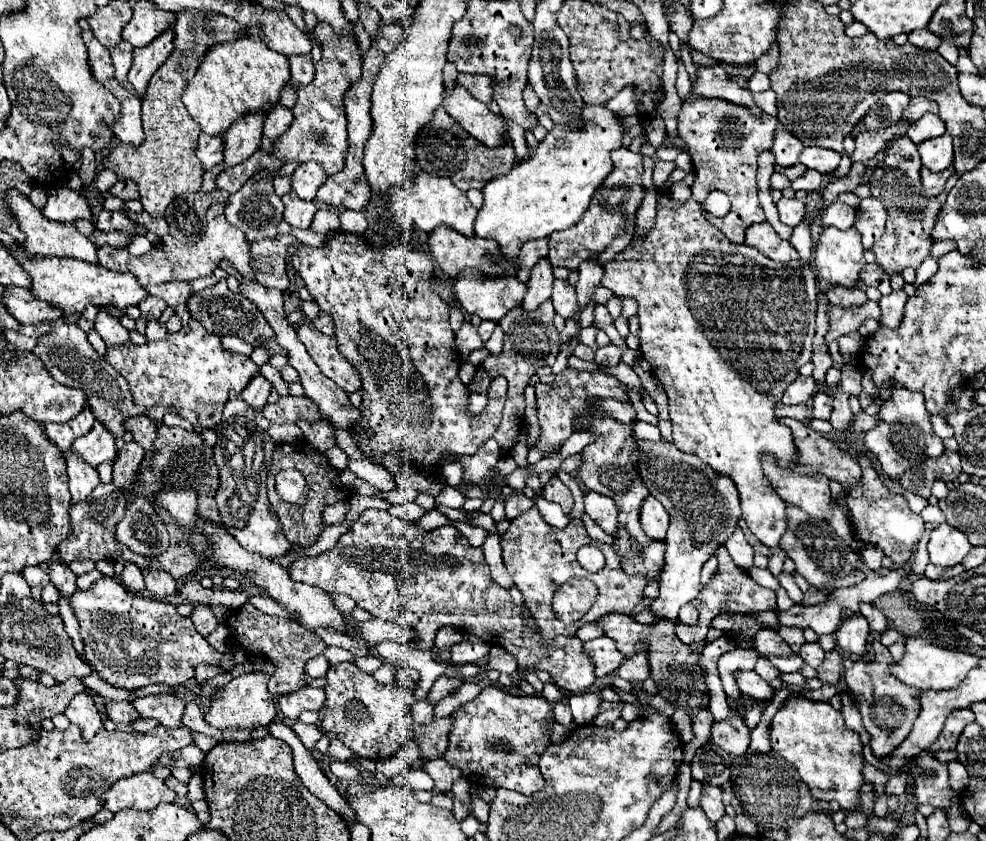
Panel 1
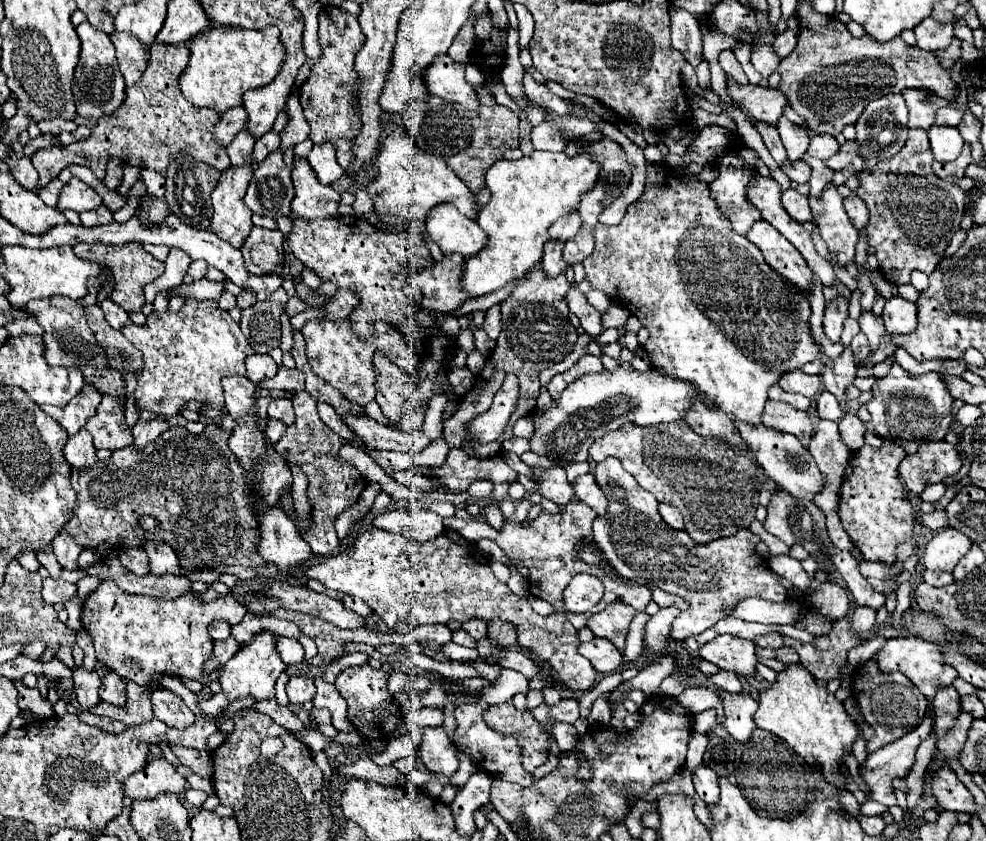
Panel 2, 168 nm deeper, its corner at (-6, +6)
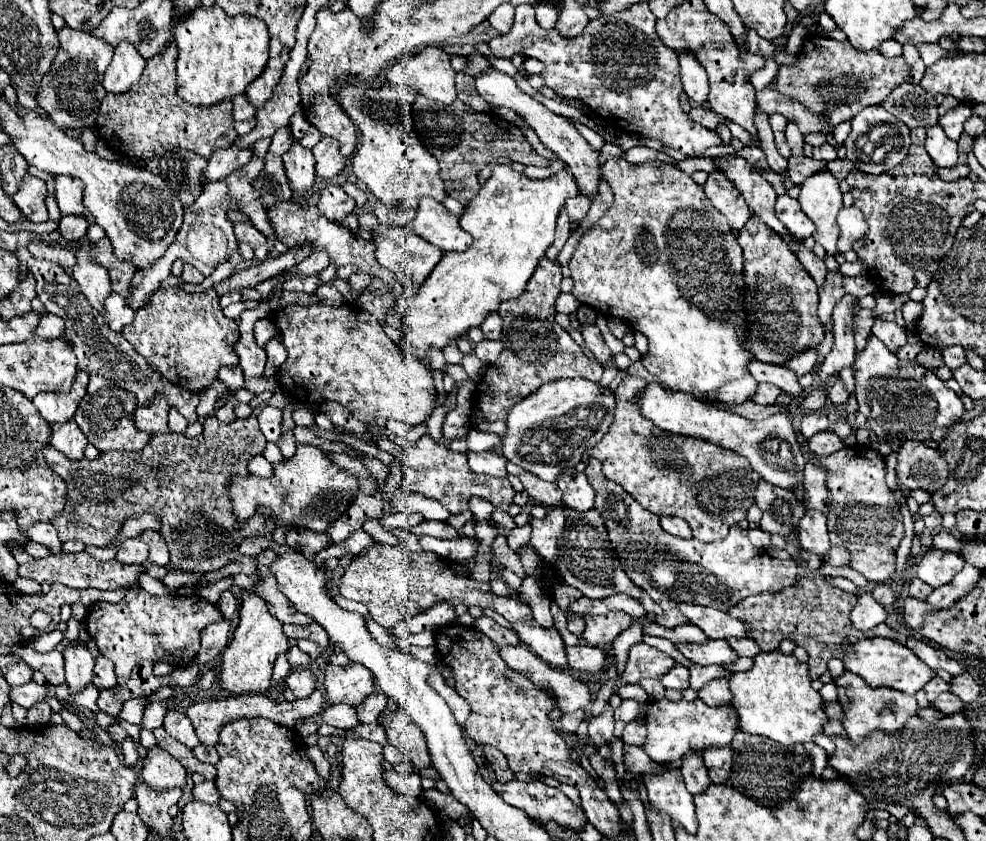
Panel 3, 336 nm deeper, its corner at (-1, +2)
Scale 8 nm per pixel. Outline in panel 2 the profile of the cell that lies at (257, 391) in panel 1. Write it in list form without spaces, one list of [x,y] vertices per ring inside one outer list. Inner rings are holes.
[[[251,354],[247,356],[247,378],[251,378],[253,384],[259,384],[265,378],[273,378],[279,370],[275,360],[269,354]]]

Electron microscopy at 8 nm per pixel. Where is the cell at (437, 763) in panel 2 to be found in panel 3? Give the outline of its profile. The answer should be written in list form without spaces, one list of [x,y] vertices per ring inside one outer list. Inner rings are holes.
[[[398,710],[394,716],[382,714],[380,724],[386,730],[388,742],[394,748],[398,748],[414,764],[414,768],[430,768],[432,766],[422,730],[418,726],[414,726],[414,722],[406,714],[402,714],[402,710]]]

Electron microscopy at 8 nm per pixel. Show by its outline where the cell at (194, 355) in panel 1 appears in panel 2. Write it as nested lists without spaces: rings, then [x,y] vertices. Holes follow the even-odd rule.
[[[185,300],[183,308],[179,312],[153,312],[147,316],[147,322],[143,326],[137,326],[129,322],[123,330],[123,336],[135,344],[137,350],[143,352],[143,372],[137,378],[137,406],[145,408],[153,414],[167,414],[175,416],[179,414],[181,406],[189,400],[205,400],[209,402],[209,408],[203,408],[203,416],[207,418],[219,418],[223,410],[223,388],[221,378],[233,376],[233,374],[245,374],[245,358],[255,354],[249,346],[245,334],[241,332],[239,324],[229,316],[229,312],[221,310],[215,300]]]

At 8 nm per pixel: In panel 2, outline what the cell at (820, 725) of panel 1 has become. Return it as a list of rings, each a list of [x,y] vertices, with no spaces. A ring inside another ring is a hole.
[[[787,664],[783,672],[777,672],[777,680],[771,686],[759,690],[757,702],[759,702],[759,710],[755,712],[757,728],[773,732],[781,740],[785,740],[809,764],[817,760],[829,784],[845,786],[845,776],[839,770],[839,760],[843,758],[843,752],[851,750],[859,732],[857,724],[849,718],[843,704],[825,686],[817,686],[815,678],[807,674],[807,670],[801,664]]]

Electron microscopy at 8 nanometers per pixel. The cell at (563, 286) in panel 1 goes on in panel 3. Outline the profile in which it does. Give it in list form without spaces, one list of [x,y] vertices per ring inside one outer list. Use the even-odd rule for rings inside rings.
[[[582,324],[582,326],[580,326],[580,332],[582,332],[582,336],[584,336],[586,346],[588,346],[590,352],[596,356],[596,360],[598,360],[602,366],[606,366],[606,364],[610,362],[612,354],[610,354],[610,350],[608,350],[608,346],[606,346],[606,342],[604,342],[604,338],[602,338],[598,326],[596,326],[596,324]]]

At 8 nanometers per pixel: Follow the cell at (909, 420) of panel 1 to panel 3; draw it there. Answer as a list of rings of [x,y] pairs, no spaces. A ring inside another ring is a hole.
[[[868,336],[866,348],[858,352],[854,360],[856,370],[856,398],[858,410],[868,418],[872,432],[880,442],[908,442],[918,440],[922,444],[932,440],[932,432],[942,426],[956,424],[964,406],[960,396],[946,388],[946,384],[918,362],[900,360],[878,338]]]

